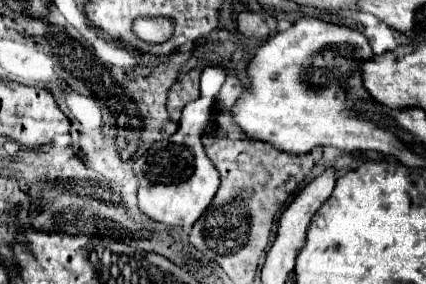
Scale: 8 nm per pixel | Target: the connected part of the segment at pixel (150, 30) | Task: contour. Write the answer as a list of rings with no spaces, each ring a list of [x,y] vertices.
[[[136,19],[134,33],[146,43],[162,43],[170,39],[174,25],[170,19]]]

